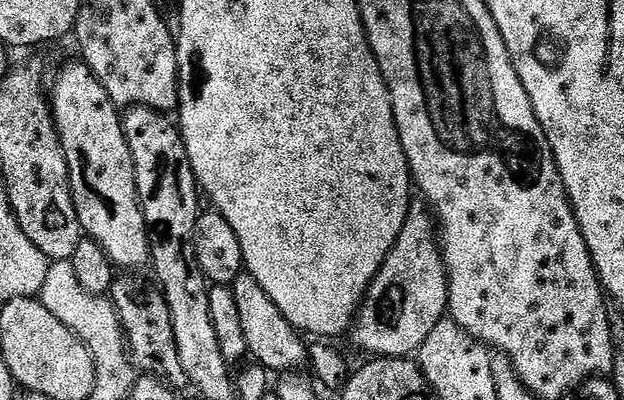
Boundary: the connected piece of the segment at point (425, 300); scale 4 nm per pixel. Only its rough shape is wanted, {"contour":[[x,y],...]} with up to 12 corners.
{"contour":[[412,203],[355,344],[411,358],[447,312],[437,221]]}

